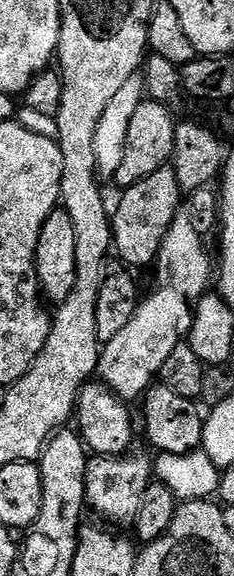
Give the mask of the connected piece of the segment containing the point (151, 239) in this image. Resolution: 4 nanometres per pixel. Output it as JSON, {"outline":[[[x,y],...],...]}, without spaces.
{"outline":[[[172,165],[159,168],[139,184],[124,187],[121,203],[112,211],[113,250],[116,257],[134,271],[152,267],[163,248],[163,240],[175,220],[183,201],[183,191]]]}

